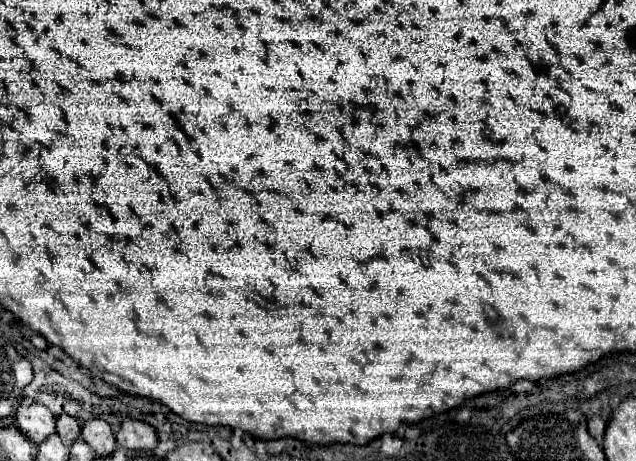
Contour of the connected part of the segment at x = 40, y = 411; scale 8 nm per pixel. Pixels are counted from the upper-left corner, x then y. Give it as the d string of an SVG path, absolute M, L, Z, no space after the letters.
M31 403L29 407L17 409L17 427L31 441L41 443L55 433L55 415L41 403Z

